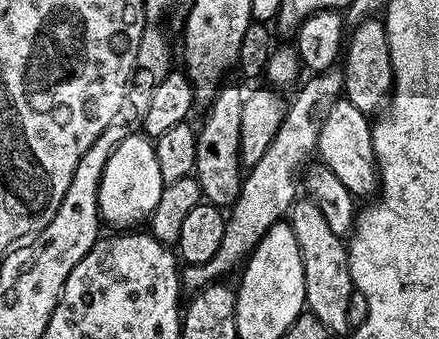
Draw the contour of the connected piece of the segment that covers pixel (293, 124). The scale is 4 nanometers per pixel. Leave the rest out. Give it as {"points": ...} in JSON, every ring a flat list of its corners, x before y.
{"points":[[332,67,308,77,307,82,304,80,298,86,299,94,286,106,283,122,273,143,269,143,269,151,265,151,265,155,261,155,261,159,257,159,257,163,250,166,249,172,242,178,239,197,230,206,225,239,221,239,221,247,217,247,217,255,213,255,209,263,187,265,182,270,182,284,186,288,188,285,191,291,198,291,208,283,218,282,222,278,219,277,222,273,229,272,235,264,238,266,255,248,255,244,265,235,265,231,294,206,297,200,295,172,299,168,300,170,304,168,303,160,310,153,312,156,316,152,321,114,343,92,342,68]]}

